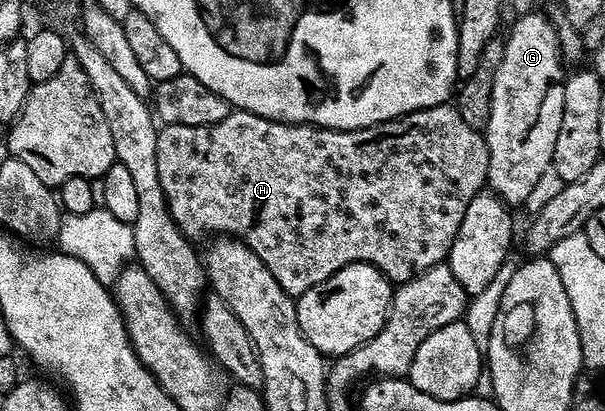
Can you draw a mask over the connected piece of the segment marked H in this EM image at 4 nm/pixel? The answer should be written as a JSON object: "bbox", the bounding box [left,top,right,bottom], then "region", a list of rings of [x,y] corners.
{"bbox":[156,105,488,297],"region":[[[443,105],[425,107],[398,119],[389,119],[371,127],[361,127],[351,131],[337,131],[331,127],[312,127],[308,123],[282,123],[278,119],[266,119],[251,111],[231,110],[224,121],[216,125],[172,125],[165,124],[159,130],[156,141],[156,169],[160,172],[160,187],[164,189],[164,197],[168,201],[168,209],[172,213],[172,221],[191,241],[209,240],[211,237],[229,237],[239,239],[264,265],[268,265],[268,273],[276,277],[280,289],[284,289],[291,297],[304,294],[312,285],[320,285],[320,281],[328,281],[332,273],[344,269],[353,263],[367,263],[380,269],[391,284],[407,283],[417,275],[423,275],[437,263],[443,262],[450,254],[450,246],[458,236],[460,221],[464,221],[464,213],[468,205],[472,205],[472,197],[483,194],[488,177],[488,145],[483,132],[472,129],[472,125],[460,117],[457,106]]]}

